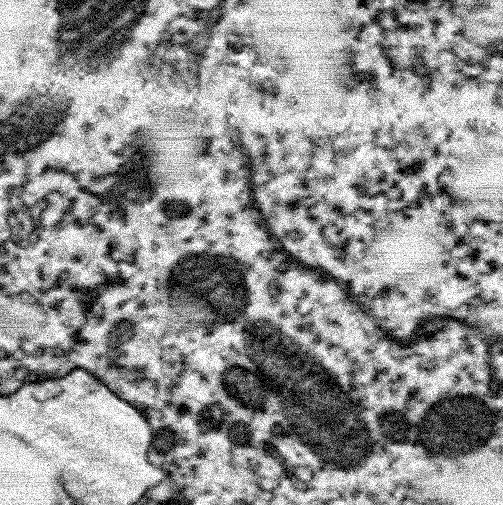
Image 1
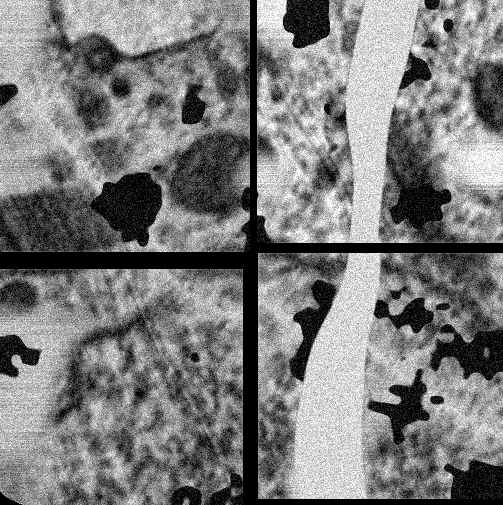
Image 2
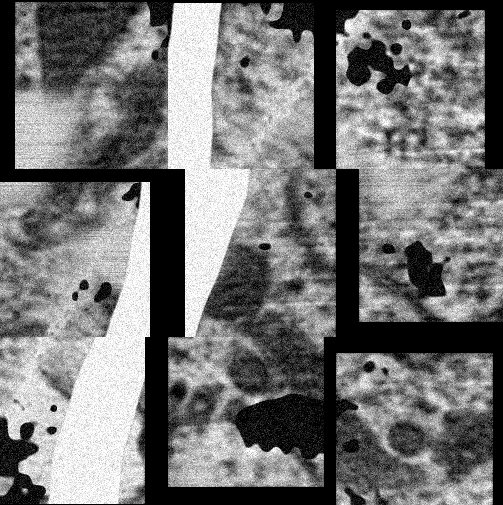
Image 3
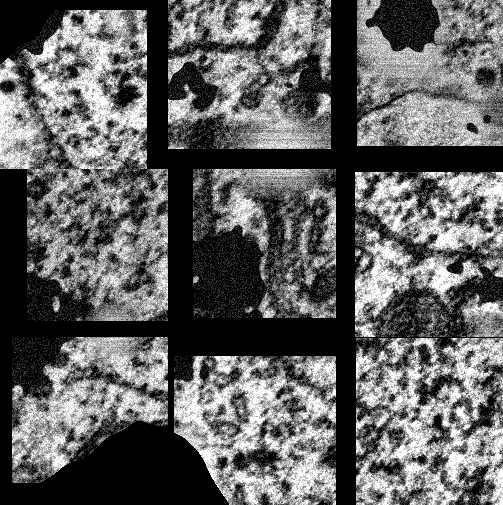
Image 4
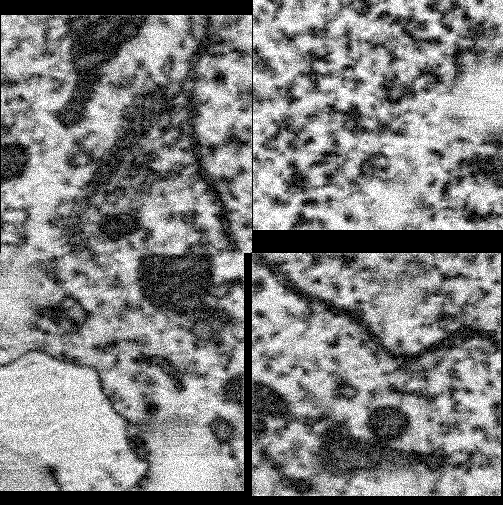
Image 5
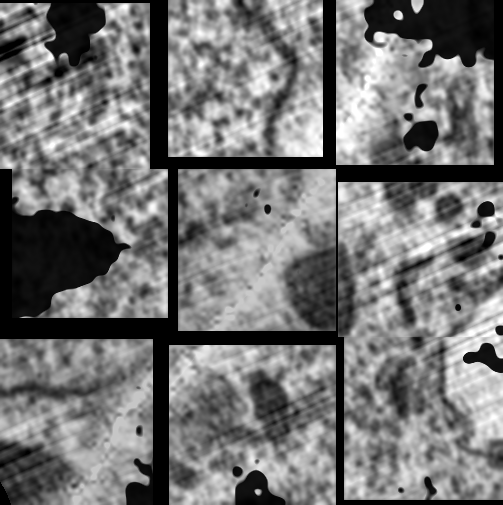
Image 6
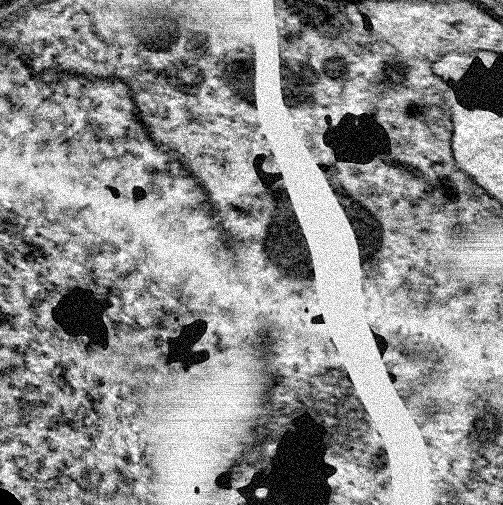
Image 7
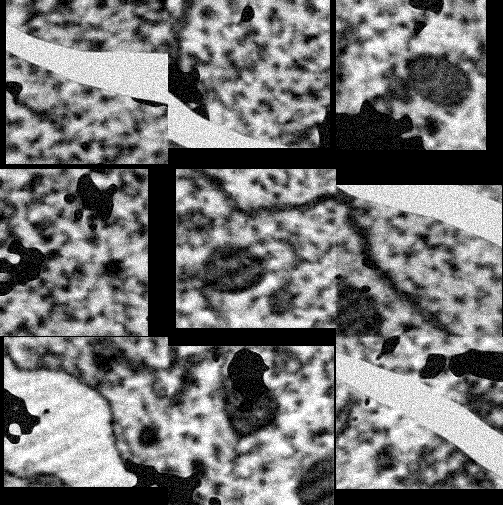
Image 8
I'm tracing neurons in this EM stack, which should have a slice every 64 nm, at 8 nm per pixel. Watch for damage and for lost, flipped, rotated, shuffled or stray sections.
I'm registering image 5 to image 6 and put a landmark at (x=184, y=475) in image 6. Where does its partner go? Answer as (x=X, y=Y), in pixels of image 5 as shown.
(x=66, y=121)

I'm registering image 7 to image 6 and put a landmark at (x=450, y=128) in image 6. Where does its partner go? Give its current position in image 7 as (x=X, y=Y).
(x=296, y=20)

